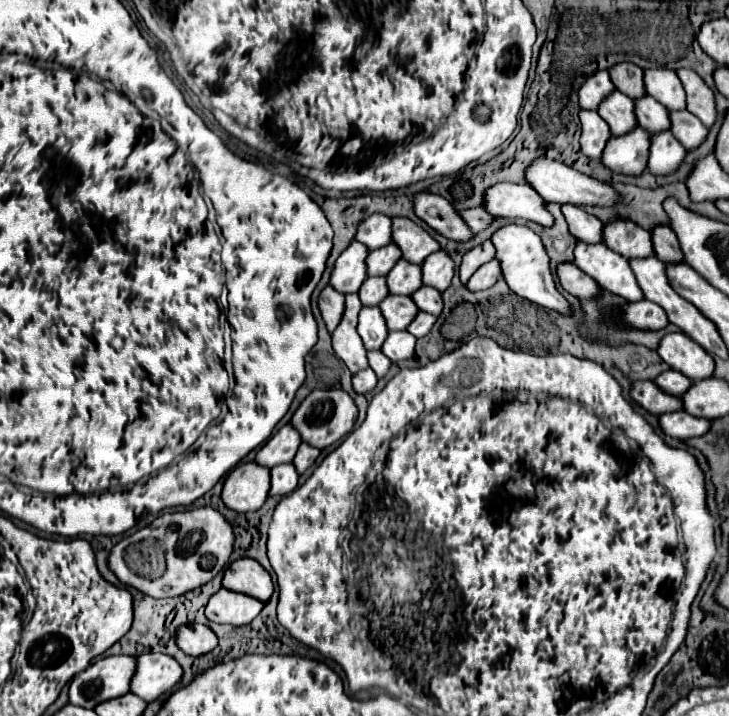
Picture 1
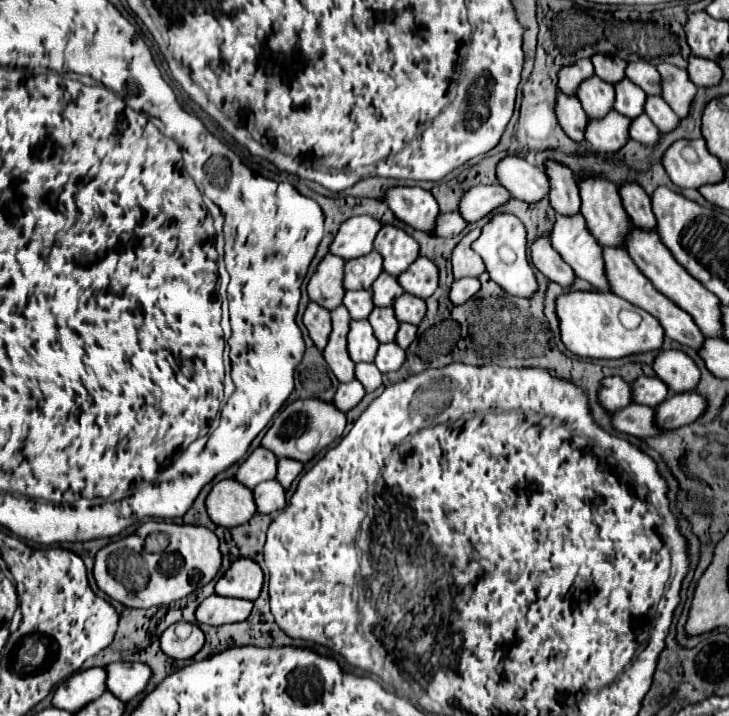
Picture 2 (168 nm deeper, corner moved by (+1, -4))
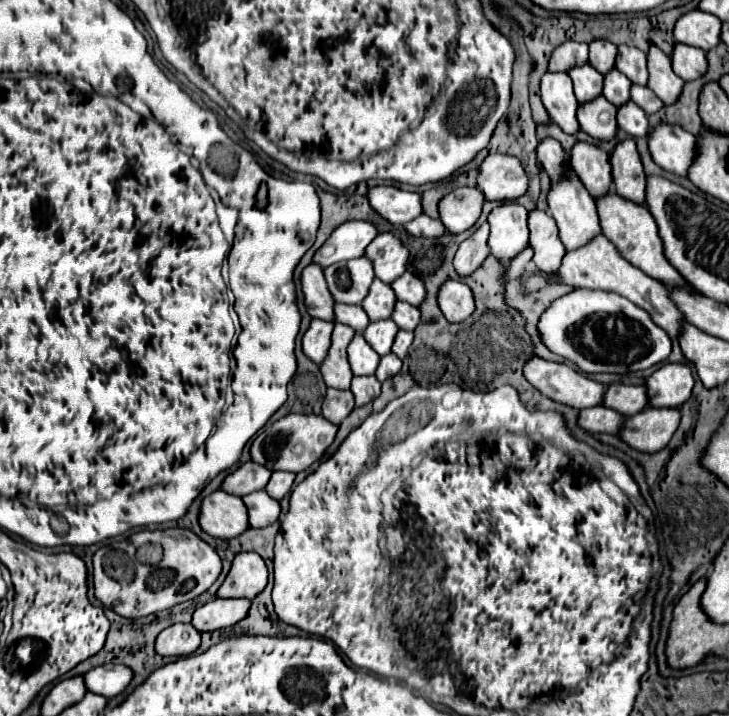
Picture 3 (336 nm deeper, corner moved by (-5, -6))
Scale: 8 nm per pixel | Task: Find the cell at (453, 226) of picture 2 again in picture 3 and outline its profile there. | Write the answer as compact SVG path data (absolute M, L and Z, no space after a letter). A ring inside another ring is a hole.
M419 215L411 223L407 223L405 229L413 237L439 237L439 235L449 235L449 231L447 231L447 227L443 227L441 219L431 219L429 215Z

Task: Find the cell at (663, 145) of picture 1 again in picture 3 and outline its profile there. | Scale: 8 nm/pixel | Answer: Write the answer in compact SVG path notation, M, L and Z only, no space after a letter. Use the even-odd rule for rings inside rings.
M627 103L627 105L619 107L617 121L619 121L619 127L627 133L633 133L633 137L647 137L649 135L647 115L635 103Z

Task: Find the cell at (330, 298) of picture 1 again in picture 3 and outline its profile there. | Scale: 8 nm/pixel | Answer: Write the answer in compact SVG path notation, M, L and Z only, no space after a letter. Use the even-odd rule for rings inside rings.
M313 319L311 327L307 329L305 337L303 337L303 351L307 353L307 357L311 361L315 361L317 365L323 363L329 345L331 345L331 331L333 331L333 323L331 321L323 321L323 319Z

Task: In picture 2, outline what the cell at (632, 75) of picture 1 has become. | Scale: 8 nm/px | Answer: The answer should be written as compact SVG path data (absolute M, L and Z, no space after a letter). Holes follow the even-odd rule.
M593 55L591 57L593 67L595 67L595 75L601 77L607 83L617 83L625 77L625 61L621 57L609 57L609 55Z

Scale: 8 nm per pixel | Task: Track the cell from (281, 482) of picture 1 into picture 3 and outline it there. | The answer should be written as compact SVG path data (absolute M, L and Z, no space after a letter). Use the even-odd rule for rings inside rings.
M265 489L255 491L243 497L247 509L249 509L249 525L251 527L267 527L275 523L281 515L281 503L271 499Z

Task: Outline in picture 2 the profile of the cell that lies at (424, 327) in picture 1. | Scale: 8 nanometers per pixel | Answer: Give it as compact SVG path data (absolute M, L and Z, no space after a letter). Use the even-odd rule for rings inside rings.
M401 323L401 325L399 325L399 331L397 331L397 337L395 337L395 343L401 345L401 349L407 349L407 347L413 343L415 331L417 331L415 325L405 325L405 323Z

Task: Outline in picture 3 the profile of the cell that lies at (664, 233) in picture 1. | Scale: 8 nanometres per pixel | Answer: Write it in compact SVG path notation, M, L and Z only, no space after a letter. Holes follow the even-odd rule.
M633 139L621 141L611 155L611 175L615 183L615 193L627 201L645 205L647 177Z

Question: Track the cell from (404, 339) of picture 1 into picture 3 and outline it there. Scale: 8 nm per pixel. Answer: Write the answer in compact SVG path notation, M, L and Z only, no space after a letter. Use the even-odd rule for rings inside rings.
M387 353L385 357L381 357L381 363L379 363L375 375L377 375L379 381L385 381L385 379L389 379L391 375L397 375L397 373L401 371L401 365L403 365L403 363L401 363L401 359L399 359L395 353Z

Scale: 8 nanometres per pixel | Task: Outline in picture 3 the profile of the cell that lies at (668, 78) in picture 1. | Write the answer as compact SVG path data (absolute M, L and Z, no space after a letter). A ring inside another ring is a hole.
M621 45L615 61L615 69L619 69L623 75L627 75L633 83L647 85L647 55L635 47Z

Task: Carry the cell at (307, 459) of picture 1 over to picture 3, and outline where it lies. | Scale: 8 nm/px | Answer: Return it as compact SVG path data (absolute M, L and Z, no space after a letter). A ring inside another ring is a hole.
M275 471L265 487L265 491L273 497L273 499L283 499L289 491L291 491L291 485L295 481L295 473L289 473L289 471Z

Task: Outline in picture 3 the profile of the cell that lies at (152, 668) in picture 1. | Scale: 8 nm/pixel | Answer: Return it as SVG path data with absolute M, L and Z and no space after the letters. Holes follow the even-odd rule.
M101 665L85 673L85 685L91 693L103 697L121 695L133 681L133 671L125 665Z

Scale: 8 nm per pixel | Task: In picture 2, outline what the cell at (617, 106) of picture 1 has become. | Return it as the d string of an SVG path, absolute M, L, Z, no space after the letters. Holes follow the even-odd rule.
M597 75L581 81L577 87L577 99L583 105L587 117L599 117L613 109L613 85L601 81Z

